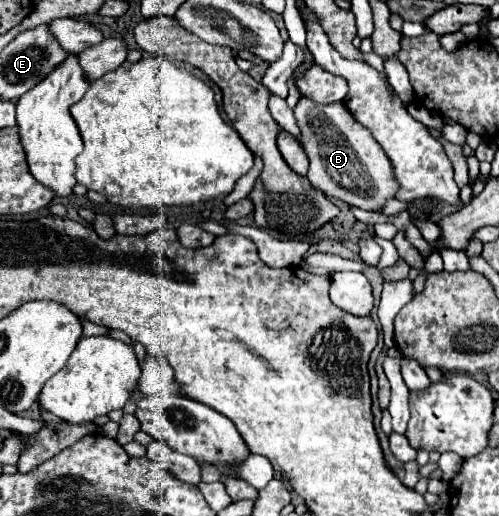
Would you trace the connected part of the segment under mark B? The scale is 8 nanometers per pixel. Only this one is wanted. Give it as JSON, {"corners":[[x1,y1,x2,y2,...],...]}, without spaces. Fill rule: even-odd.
{"corners":[[301,98,295,108,295,118,301,128,301,146,311,162,307,178,313,188,369,212,381,208,387,198,395,196,399,186,389,158,375,138,345,110,343,102,321,106]]}

